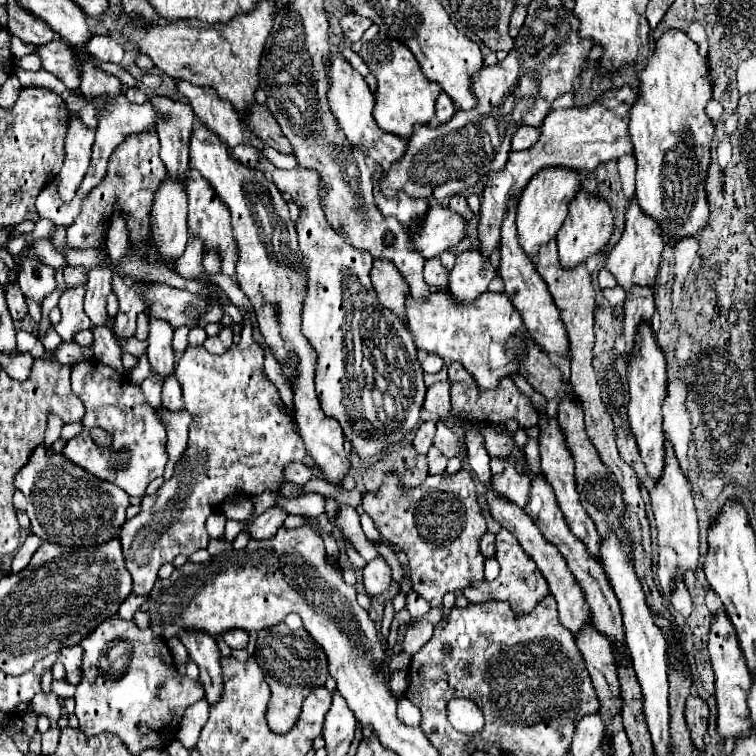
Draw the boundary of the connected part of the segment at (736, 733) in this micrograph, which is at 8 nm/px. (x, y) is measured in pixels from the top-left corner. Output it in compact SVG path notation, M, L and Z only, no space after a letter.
M724 609L714 613L710 635L708 635L708 653L712 661L712 669L716 675L716 701L718 701L718 733L728 737L742 737L752 729L750 721L750 709L746 703L748 689L752 683L752 673L748 667L744 667L744 657L740 655L740 643L736 643L736 631L732 631L732 623L728 623L728 615L724 615Z

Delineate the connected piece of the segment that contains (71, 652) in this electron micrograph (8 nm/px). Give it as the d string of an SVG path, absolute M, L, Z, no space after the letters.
M64 647L64 651L58 653L60 661L62 661L64 667L66 667L66 681L70 681L70 683L74 683L74 685L78 685L80 675L82 675L82 671L80 671L82 653L84 653L82 647Z

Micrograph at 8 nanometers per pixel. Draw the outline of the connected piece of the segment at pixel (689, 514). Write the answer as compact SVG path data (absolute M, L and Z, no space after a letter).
M668 439L664 441L664 449L666 449L664 471L662 471L660 479L656 479L654 489L650 491L650 503L652 503L652 513L654 513L656 529L658 529L656 573L658 573L662 593L670 595L670 583L674 581L674 577L684 575L686 571L692 571L698 565L698 521L696 521L696 511L694 511L692 487L688 483L684 469L680 467Z

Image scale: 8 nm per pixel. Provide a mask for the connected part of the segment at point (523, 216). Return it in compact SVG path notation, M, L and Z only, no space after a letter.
M548 167L548 171L540 171L540 175L536 175L536 179L528 183L524 195L520 195L516 227L518 227L520 245L530 257L538 253L538 247L556 239L566 219L568 205L572 197L576 197L576 193L580 191L580 181L582 181L582 171L564 171L564 167Z

